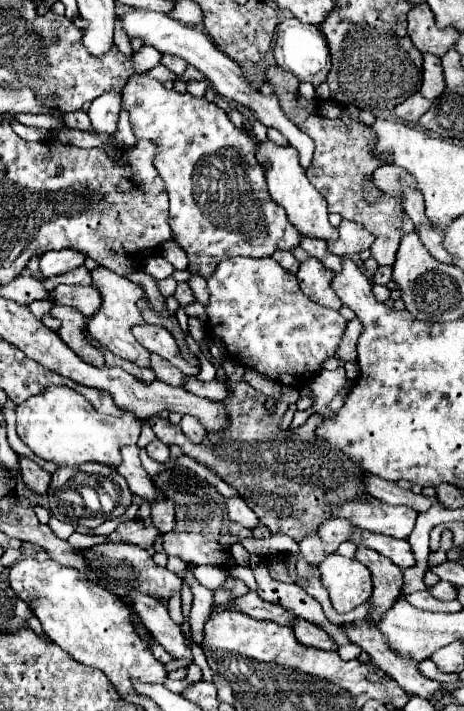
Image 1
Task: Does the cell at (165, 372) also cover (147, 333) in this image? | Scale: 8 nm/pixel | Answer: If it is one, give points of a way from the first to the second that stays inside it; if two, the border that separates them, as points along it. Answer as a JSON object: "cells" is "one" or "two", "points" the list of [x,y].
{"cells":"two","points":[[151,353],[158,354],[158,356],[167,360],[170,364],[177,366],[185,375]]}

